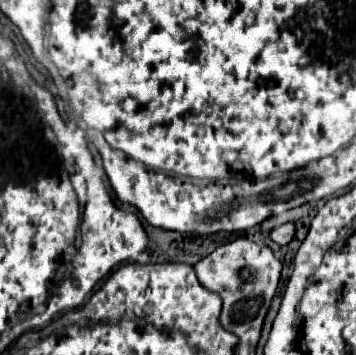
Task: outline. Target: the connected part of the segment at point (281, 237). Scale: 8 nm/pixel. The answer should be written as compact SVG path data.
M287 222L287 224L281 224L281 226L271 230L271 240L277 242L279 246L285 246L285 244L291 242L293 234L295 234L295 226L291 222Z

